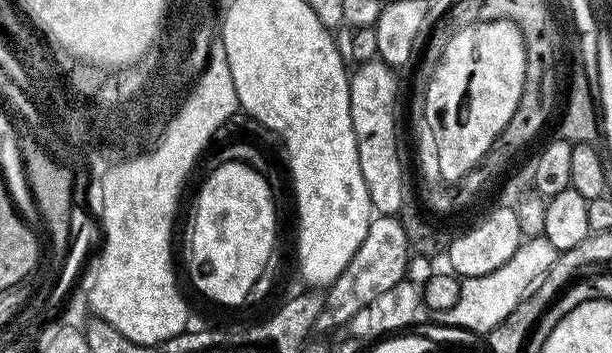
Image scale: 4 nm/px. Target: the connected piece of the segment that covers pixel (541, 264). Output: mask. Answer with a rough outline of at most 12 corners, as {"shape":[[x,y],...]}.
{"shape":[[545,235],[461,280],[448,323],[487,334],[551,270]]}

